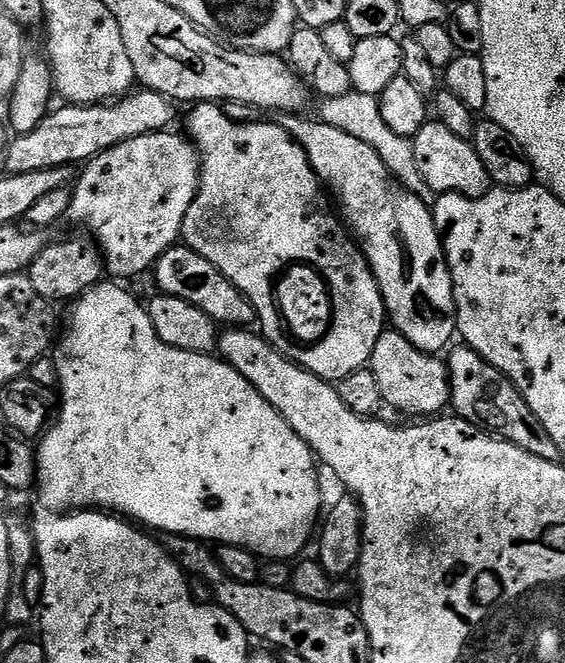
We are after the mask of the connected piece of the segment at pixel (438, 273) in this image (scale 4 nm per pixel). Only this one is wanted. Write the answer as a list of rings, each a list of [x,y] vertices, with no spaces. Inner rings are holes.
[[[278,112],[275,113],[274,122],[292,135],[295,144],[302,146],[310,166],[316,172],[317,180],[327,191],[329,188],[333,198],[344,207],[343,219],[346,224],[348,219],[347,227],[353,228],[351,231],[367,258],[368,265],[372,267],[373,274],[376,275],[391,327],[401,332],[418,350],[433,354],[443,353],[453,343],[452,336],[454,340],[457,335],[456,299],[448,259],[444,253],[444,241],[440,239],[440,232],[435,226],[433,209],[404,188],[382,158],[361,139],[346,134],[345,130],[324,124],[319,118],[307,120],[306,117],[307,115],[294,112]]]

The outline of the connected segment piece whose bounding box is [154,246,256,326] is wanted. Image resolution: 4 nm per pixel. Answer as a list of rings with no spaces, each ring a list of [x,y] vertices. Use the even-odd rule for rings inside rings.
[[[187,246],[167,248],[156,259],[155,272],[156,284],[160,287],[157,289],[163,295],[182,298],[198,306],[198,310],[206,313],[210,319],[216,321],[217,325],[248,326],[251,325],[248,323],[256,320],[256,312],[252,309],[252,303],[240,293],[238,286],[234,286],[234,282],[225,278],[222,270],[214,266],[214,262],[206,262],[206,258],[202,258],[202,254],[198,254],[193,248]]]

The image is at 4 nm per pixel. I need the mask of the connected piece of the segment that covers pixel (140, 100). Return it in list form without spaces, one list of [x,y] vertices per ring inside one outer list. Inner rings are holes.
[[[133,90],[115,102],[102,104],[68,104],[48,115],[34,126],[34,130],[21,132],[8,144],[8,172],[30,174],[30,170],[68,168],[94,159],[98,154],[126,142],[130,138],[151,132],[163,132],[172,120],[173,101],[147,90]]]

